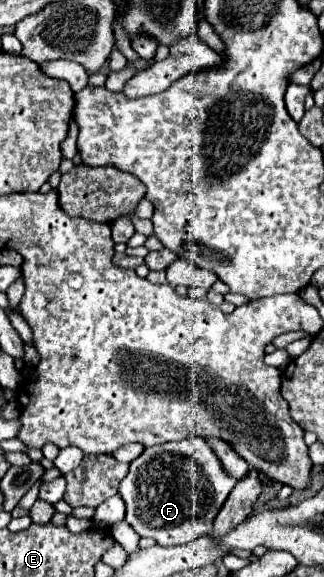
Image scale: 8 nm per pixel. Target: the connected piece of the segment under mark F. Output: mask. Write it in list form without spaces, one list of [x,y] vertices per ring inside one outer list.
[[[192,436],[146,448],[120,482],[120,496],[126,502],[126,522],[142,538],[154,538],[160,546],[176,546],[210,532],[210,524],[234,486],[236,478],[228,476],[206,440]]]

